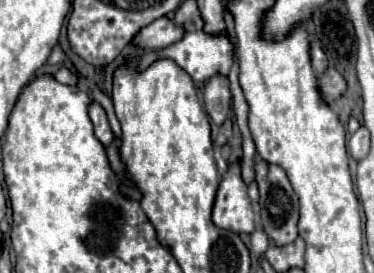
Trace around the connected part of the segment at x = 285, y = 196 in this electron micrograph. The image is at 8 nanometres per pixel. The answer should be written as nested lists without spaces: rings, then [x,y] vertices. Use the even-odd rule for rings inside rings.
[[[257,161],[255,177],[259,185],[259,217],[263,233],[273,241],[273,245],[281,247],[293,243],[297,239],[297,221],[299,221],[299,201],[297,195],[279,165],[271,165],[267,161]]]

